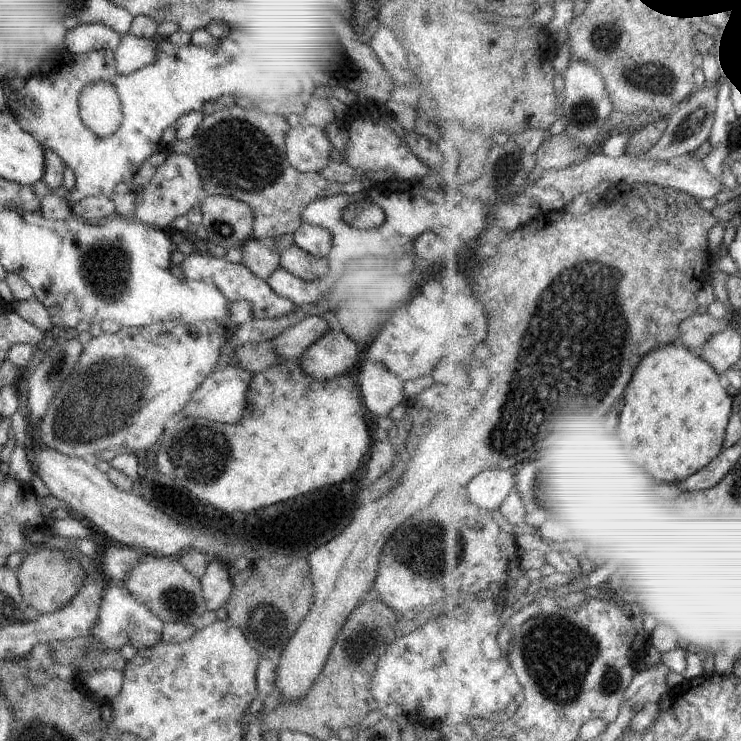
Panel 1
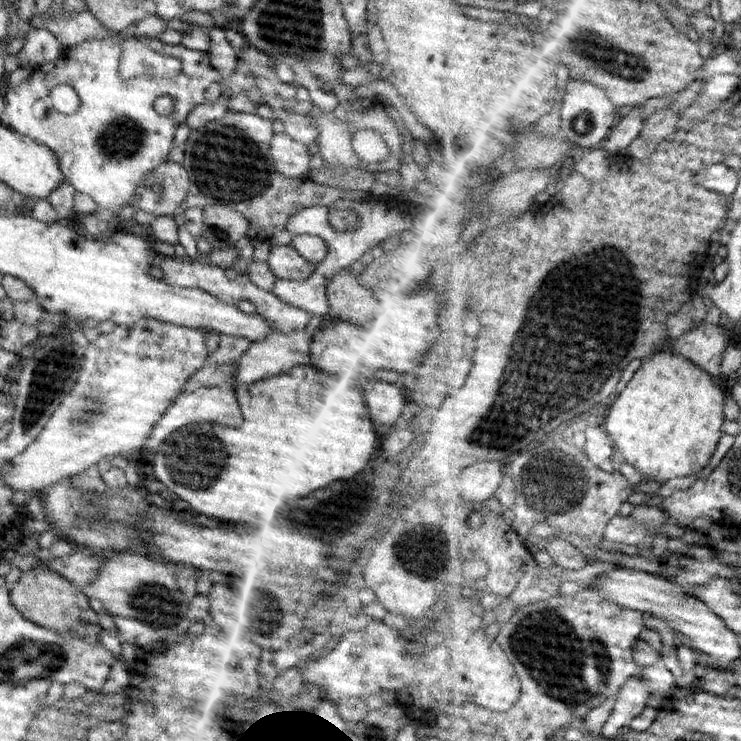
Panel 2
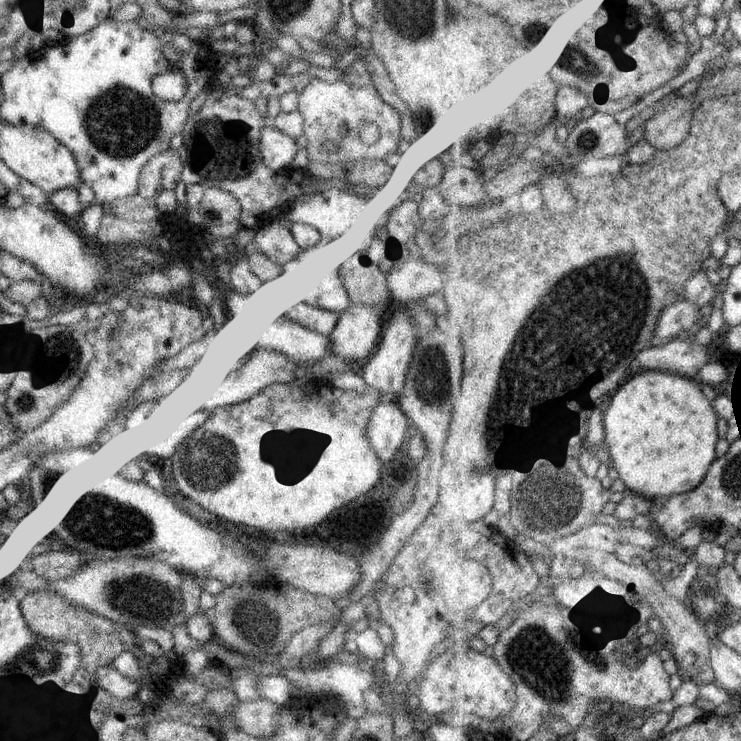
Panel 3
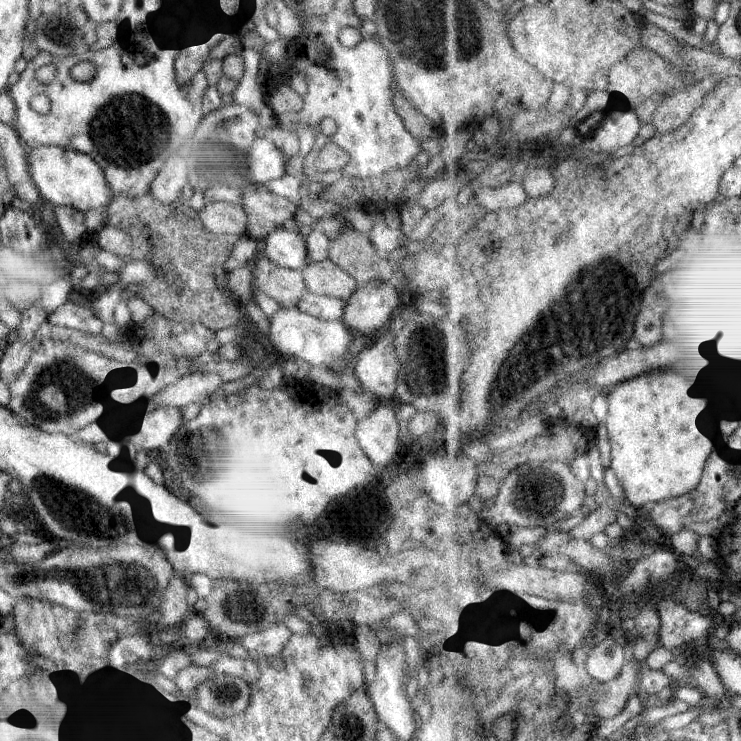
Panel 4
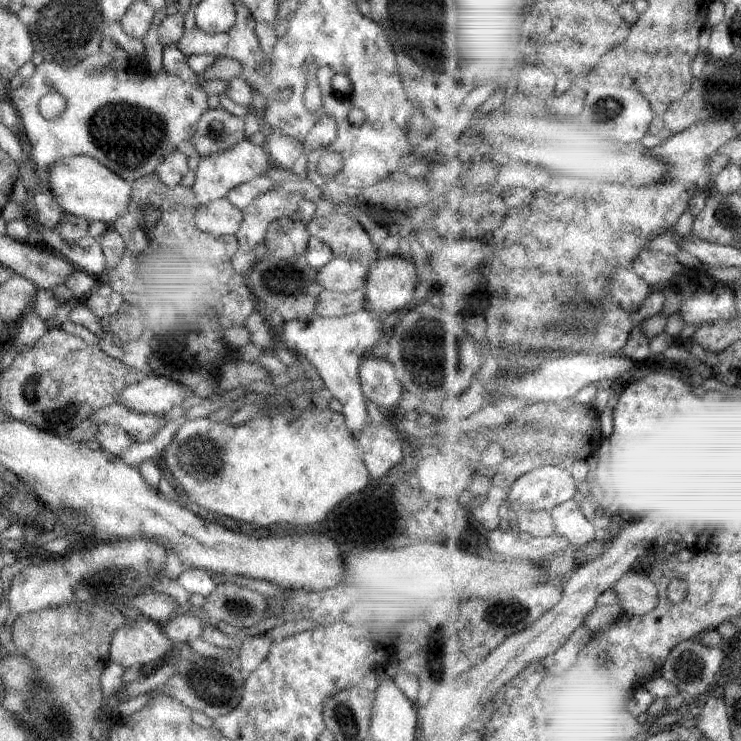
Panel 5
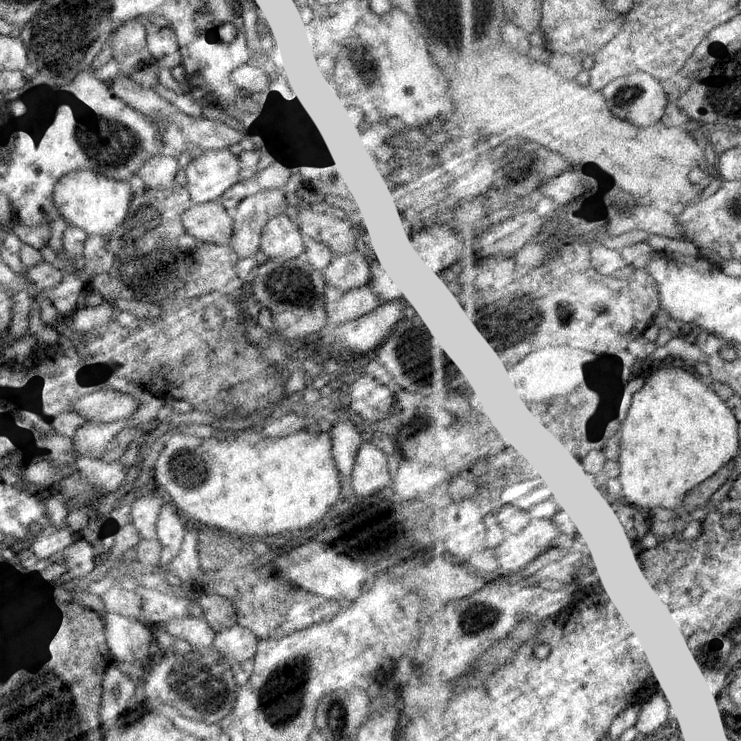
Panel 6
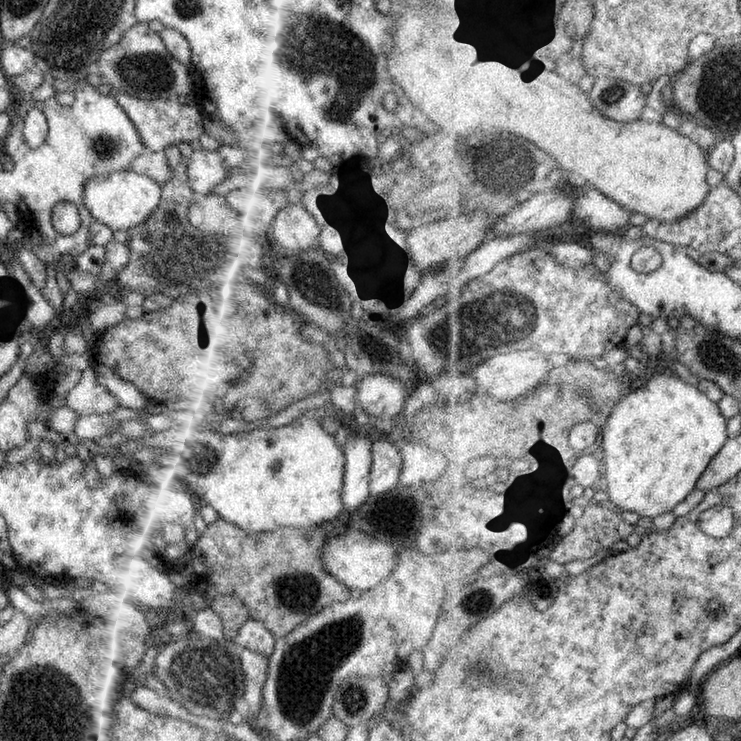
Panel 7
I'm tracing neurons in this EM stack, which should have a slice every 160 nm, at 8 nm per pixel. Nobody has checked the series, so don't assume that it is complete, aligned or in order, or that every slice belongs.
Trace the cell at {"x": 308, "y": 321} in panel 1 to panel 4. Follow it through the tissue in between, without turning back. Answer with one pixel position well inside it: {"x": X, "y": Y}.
{"x": 194, "y": 387}

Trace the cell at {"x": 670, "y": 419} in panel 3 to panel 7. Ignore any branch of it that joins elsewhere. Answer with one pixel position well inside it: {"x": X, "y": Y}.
{"x": 662, "y": 438}

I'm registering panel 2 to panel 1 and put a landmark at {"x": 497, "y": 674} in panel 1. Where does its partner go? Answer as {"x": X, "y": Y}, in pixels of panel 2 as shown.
{"x": 500, "y": 668}

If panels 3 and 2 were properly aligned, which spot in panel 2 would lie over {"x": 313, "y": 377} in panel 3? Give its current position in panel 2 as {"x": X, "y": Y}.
{"x": 301, "y": 373}

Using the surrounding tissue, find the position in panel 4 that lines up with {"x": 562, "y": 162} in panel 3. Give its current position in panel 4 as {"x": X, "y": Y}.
{"x": 557, "y": 156}

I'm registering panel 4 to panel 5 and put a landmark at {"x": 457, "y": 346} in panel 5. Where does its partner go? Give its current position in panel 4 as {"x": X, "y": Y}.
{"x": 457, "y": 346}

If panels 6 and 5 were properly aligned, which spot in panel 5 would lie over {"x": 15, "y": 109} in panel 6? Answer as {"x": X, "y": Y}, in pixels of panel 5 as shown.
{"x": 23, "y": 104}

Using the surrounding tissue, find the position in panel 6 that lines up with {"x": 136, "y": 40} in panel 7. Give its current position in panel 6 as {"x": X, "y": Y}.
{"x": 129, "y": 40}

